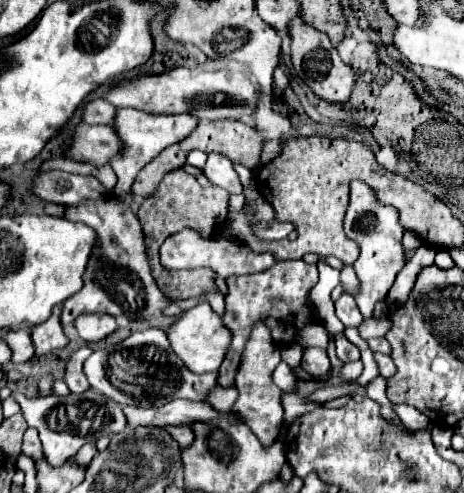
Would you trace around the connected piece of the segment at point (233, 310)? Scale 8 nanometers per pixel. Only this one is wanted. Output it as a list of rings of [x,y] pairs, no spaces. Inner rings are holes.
[[[284,260],[276,262],[268,270],[260,274],[250,276],[230,276],[226,278],[226,284],[230,286],[228,296],[225,296],[225,313],[223,323],[232,332],[232,341],[228,348],[226,358],[222,366],[218,368],[218,384],[228,388],[234,386],[234,374],[238,370],[240,354],[244,350],[244,344],[248,342],[248,334],[252,330],[252,324],[262,320],[270,332],[276,344],[292,342],[298,330],[302,330],[306,324],[312,322],[312,308],[308,300],[308,292],[318,282],[318,270],[312,264],[306,264],[304,260]]]

